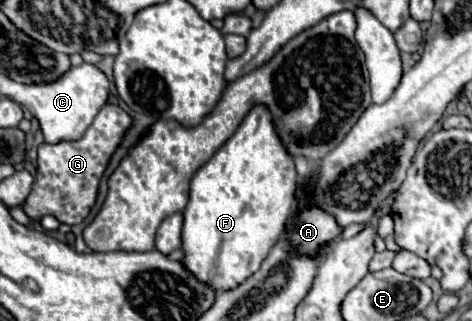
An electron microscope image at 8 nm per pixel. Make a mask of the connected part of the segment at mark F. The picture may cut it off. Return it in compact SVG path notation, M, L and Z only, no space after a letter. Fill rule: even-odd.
M254 105L236 133L192 177L190 201L184 209L182 227L182 247L186 253L184 265L196 273L200 281L208 281L208 285L216 285L216 289L234 289L240 285L240 281L256 273L264 257L280 239L284 221L288 219L294 203L296 185L298 173L294 167L294 157L284 147L270 109L266 105Z

